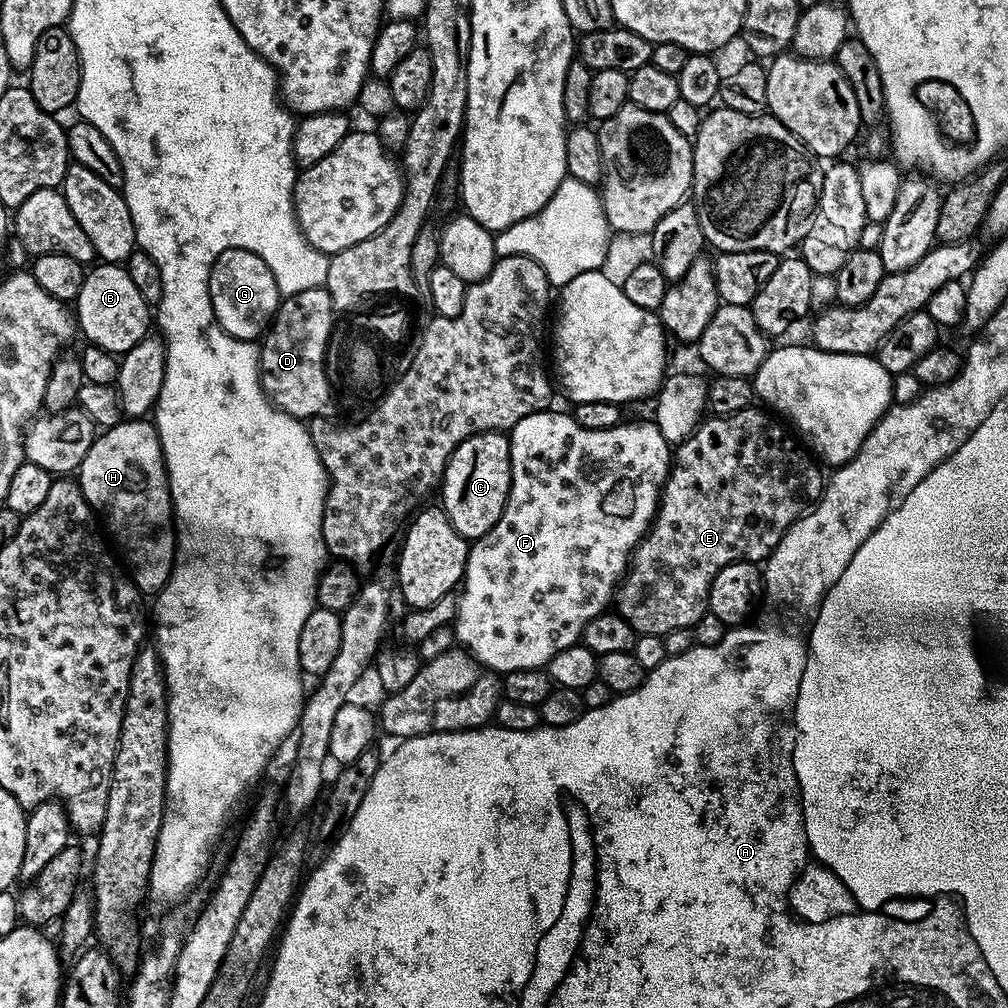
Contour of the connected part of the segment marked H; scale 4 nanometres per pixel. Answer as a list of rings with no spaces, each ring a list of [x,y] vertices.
[[[124,418],[112,427],[105,427],[80,459],[78,487],[89,509],[104,515],[109,534],[132,567],[133,585],[141,593],[156,594],[168,580],[174,563],[176,537],[160,443],[155,427],[146,421]]]

